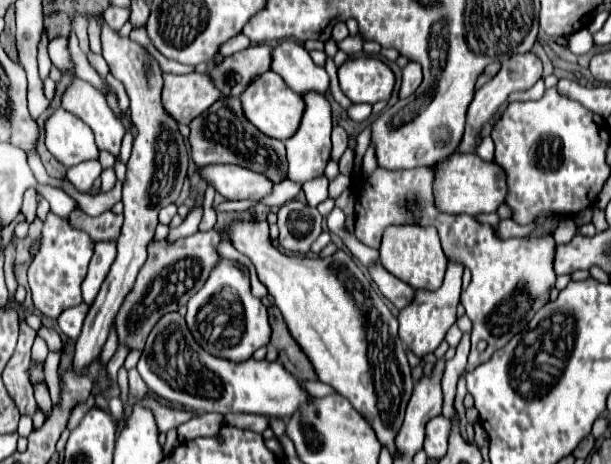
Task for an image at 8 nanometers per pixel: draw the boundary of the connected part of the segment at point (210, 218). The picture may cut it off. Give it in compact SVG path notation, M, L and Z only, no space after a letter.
M207 186L207 192L205 192L205 202L203 202L203 208L205 208L205 214L203 214L203 220L199 224L199 230L211 230L217 222L217 214L213 212L213 198L215 198L215 192L213 192L213 186Z

